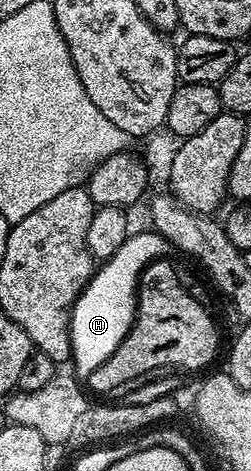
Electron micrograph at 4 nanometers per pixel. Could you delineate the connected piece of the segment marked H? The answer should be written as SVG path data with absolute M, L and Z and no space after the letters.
M146 229L138 233L130 234L129 239L119 248L115 257L104 260L94 270L92 279L81 292L77 302L73 305L73 354L71 367L88 377L115 353L115 349L127 337L129 330L133 328L135 308L137 306L137 282L141 280L141 274L145 267L157 259L164 259L171 251L171 244L152 229Z

